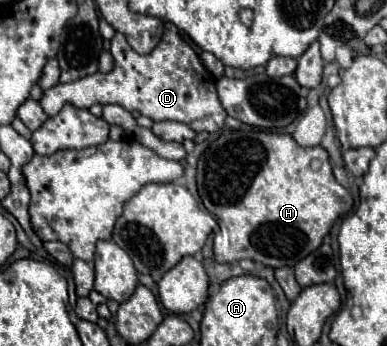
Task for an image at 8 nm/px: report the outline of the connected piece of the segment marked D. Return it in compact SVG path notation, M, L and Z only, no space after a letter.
M165 23L161 43L147 55L135 53L121 33L111 39L111 55L115 67L111 73L95 73L73 83L59 83L45 91L39 103L47 115L53 117L71 103L77 109L89 109L91 105L121 105L127 111L139 111L153 121L181 121L195 133L219 131L227 117L215 89L213 75L203 67L193 47L181 39L179 29L173 23Z

